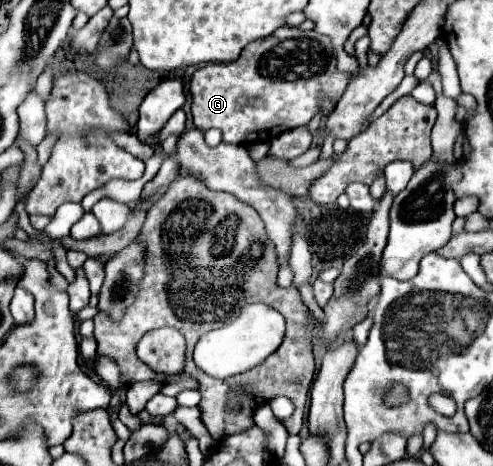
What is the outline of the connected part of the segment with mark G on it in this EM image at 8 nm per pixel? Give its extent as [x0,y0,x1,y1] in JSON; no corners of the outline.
[190,26,348,142]

